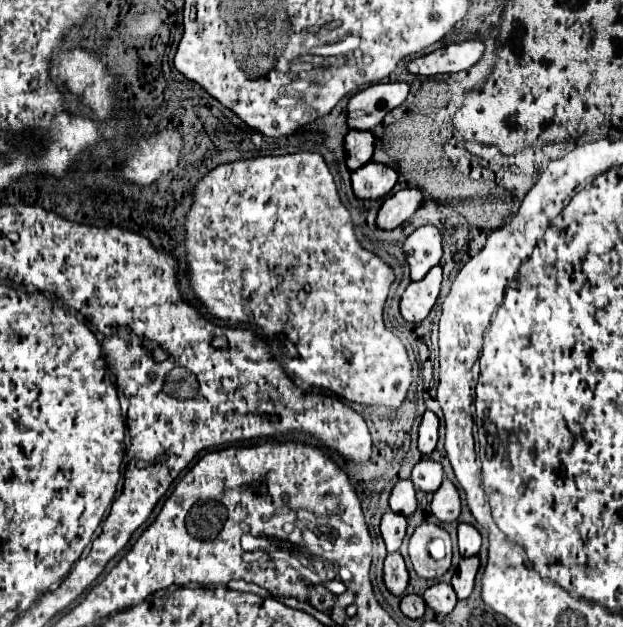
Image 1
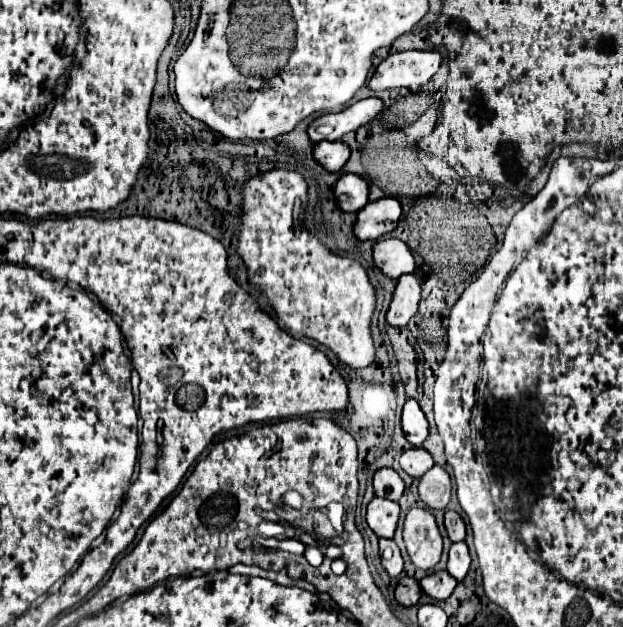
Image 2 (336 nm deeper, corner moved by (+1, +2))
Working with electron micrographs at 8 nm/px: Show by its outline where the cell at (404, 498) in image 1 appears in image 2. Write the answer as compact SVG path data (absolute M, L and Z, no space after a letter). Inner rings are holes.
M380 468L374 474L374 490L376 490L376 496L380 496L380 498L398 502L400 496L404 494L404 488L406 488L404 480L392 468Z

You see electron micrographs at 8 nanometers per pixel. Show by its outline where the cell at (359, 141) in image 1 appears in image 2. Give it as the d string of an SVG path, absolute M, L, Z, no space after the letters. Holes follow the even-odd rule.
M322 140L314 146L314 158L328 170L328 172L340 172L342 166L348 162L350 158L350 148L348 144L336 140L336 142L328 142Z

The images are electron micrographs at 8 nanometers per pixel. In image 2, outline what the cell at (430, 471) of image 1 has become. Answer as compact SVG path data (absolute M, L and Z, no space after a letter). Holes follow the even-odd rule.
M410 448L400 456L400 468L412 478L422 478L432 466L434 460L424 448Z

